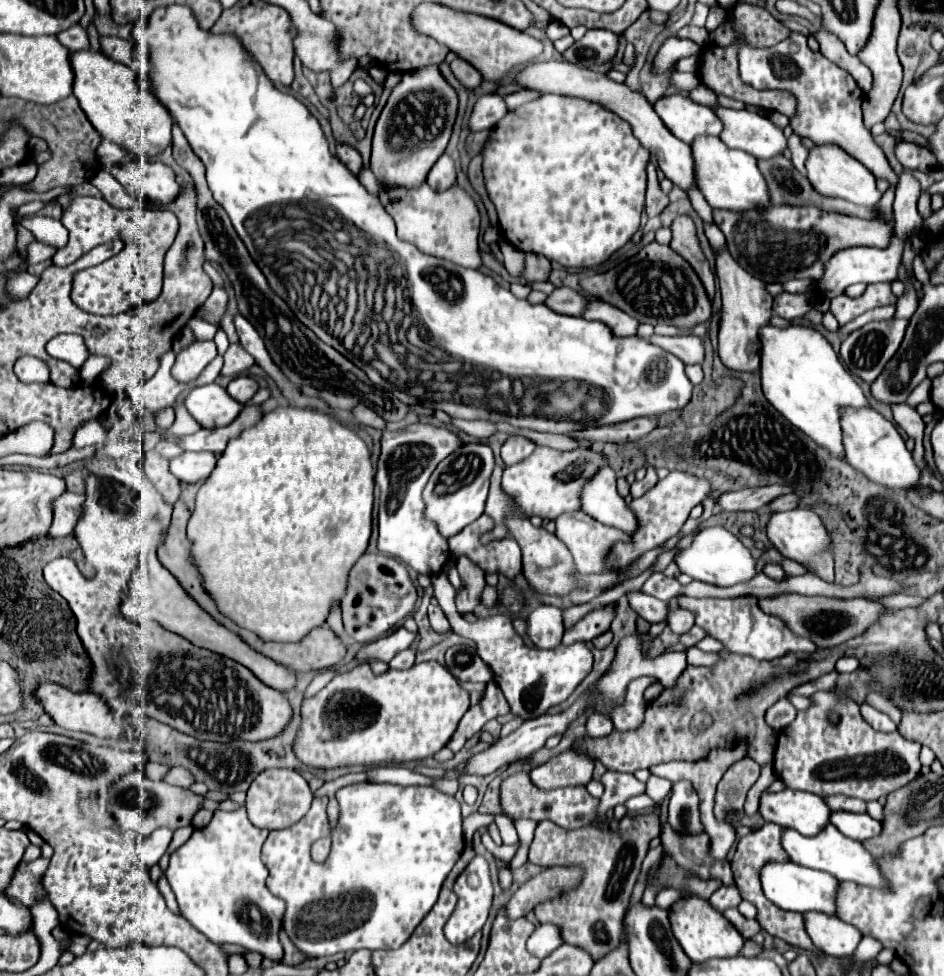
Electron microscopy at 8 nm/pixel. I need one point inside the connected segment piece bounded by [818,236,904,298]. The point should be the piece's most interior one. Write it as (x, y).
(869, 265)

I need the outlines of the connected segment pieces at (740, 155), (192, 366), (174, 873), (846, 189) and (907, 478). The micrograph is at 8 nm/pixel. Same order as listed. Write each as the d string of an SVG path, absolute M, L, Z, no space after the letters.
M700 136L692 144L694 164L696 164L696 182L704 198L712 208L724 208L732 212L746 212L752 208L768 208L770 196L768 186L758 170L756 158L748 152L738 152L728 148L720 138Z
M196 340L178 352L172 366L172 376L180 382L190 382L206 368L206 364L210 364L214 356L216 344L212 340Z
M238 808L232 812L214 812L214 818L208 826L196 828L194 834L186 844L182 844L176 852L170 856L170 866L166 870L166 878L176 894L180 914L208 940L216 944L240 944L248 950L260 952L268 960L282 960L284 950L278 940L278 932L282 926L282 914L284 914L284 900L276 898L266 888L268 870L260 860L262 846L268 838L270 830L256 828L248 816L246 808Z
M816 146L814 150L810 150L810 156L806 160L806 172L812 188L818 194L824 194L830 198L842 198L860 206L876 206L882 198L882 192L876 188L874 174L868 172L868 168L864 168L856 158L848 156L842 148Z
M844 410L842 412L842 430L844 430L844 448L846 462L862 472L868 480L898 492L910 492L920 486L920 468L914 462L912 452L906 448L904 438L898 434L894 424L886 420L876 410Z

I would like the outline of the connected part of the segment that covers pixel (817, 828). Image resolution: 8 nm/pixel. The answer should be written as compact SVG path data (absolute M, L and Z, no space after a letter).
M782 790L778 794L762 792L760 814L766 822L794 828L804 836L816 836L828 826L832 810L812 792Z

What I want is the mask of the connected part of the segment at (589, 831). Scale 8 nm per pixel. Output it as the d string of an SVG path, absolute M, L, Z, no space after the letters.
M624 816L618 830L600 830L592 826L564 830L548 820L540 822L534 842L538 842L538 858L544 858L544 868L578 866L584 870L584 878L576 888L538 904L536 918L540 922L558 924L564 942L588 950L594 960L606 956L620 942L622 920L626 916L634 882L648 852L648 844L658 834L660 824L654 816Z

